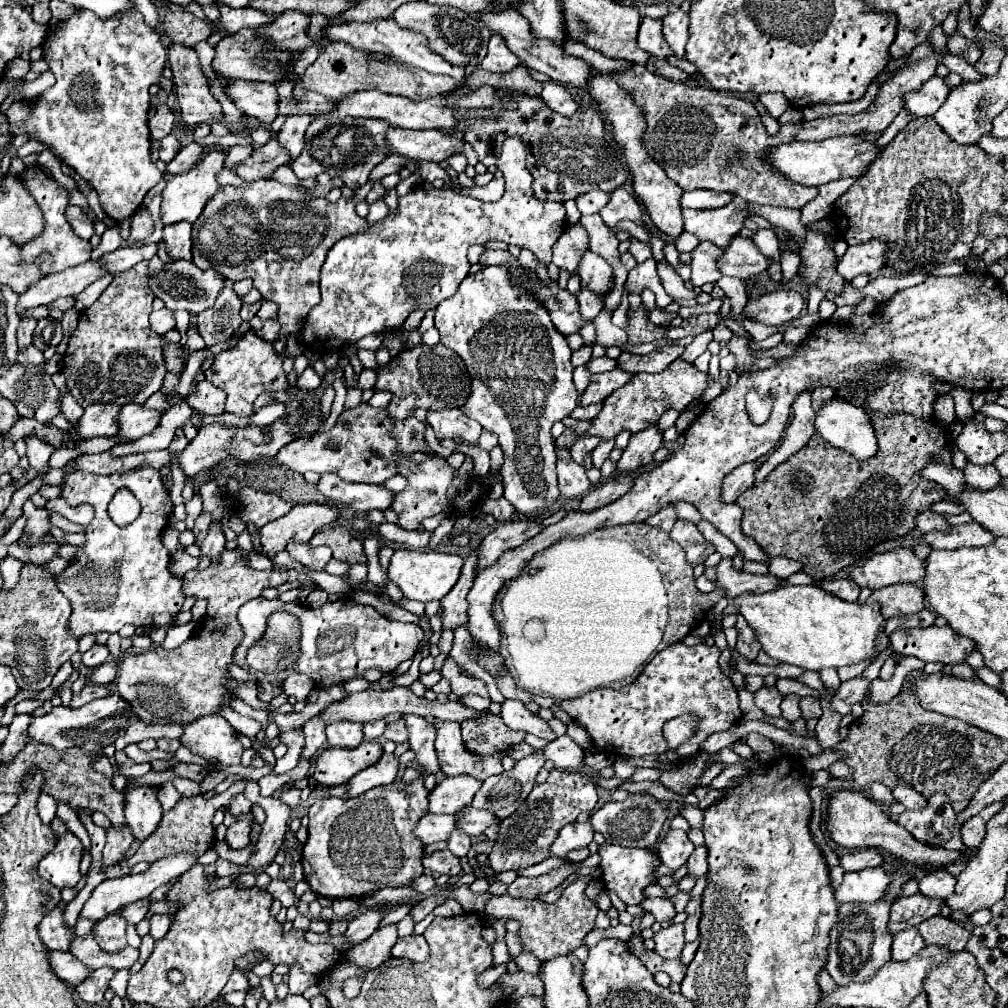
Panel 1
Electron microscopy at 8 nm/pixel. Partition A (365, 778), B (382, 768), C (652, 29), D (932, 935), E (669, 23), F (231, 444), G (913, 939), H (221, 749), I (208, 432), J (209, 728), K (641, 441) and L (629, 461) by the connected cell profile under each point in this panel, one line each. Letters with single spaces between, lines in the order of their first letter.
A B
C
D
E
F I
G
H J
K L

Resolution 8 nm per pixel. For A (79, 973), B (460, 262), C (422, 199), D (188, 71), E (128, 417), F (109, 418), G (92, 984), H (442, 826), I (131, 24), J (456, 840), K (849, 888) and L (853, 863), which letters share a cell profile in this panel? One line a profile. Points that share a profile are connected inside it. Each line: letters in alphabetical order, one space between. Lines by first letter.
A
B C
D
E
F
G
H
I
J
K
L

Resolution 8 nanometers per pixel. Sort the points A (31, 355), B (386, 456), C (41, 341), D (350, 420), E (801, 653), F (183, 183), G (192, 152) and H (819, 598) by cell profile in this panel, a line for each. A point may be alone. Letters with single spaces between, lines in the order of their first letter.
A
B D
C
E H
F
G

